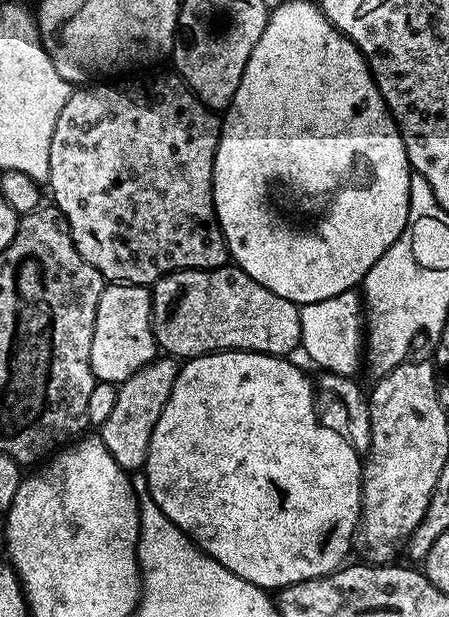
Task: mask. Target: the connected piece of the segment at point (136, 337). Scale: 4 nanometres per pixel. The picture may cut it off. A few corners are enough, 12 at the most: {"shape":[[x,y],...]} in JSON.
{"shape":[[109,283],[88,361],[119,386],[157,356],[151,291]]}

